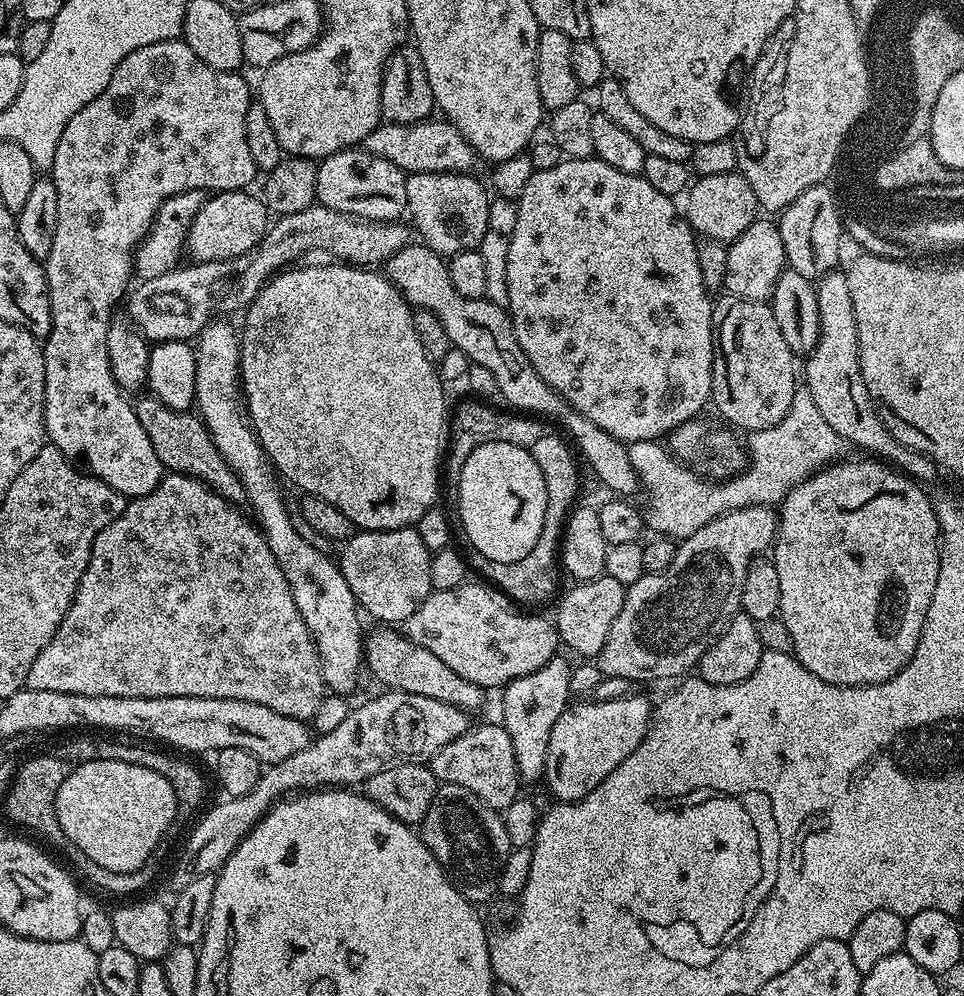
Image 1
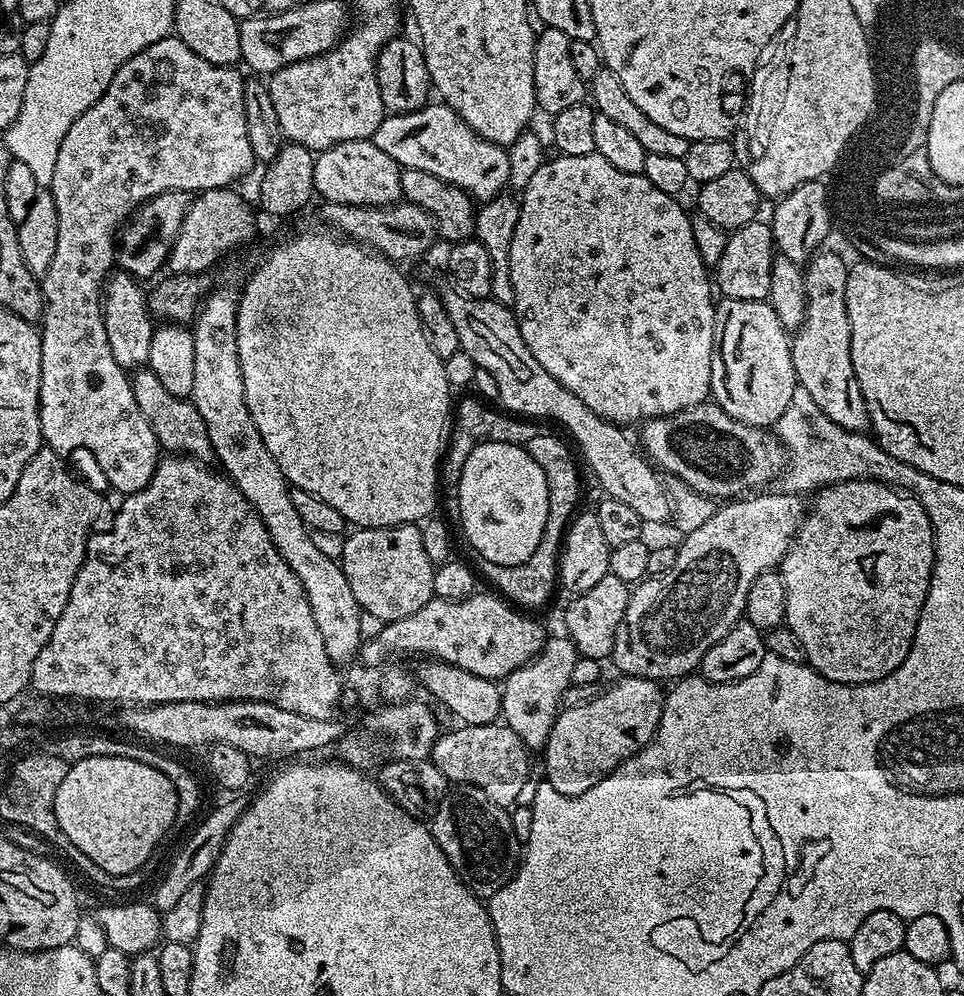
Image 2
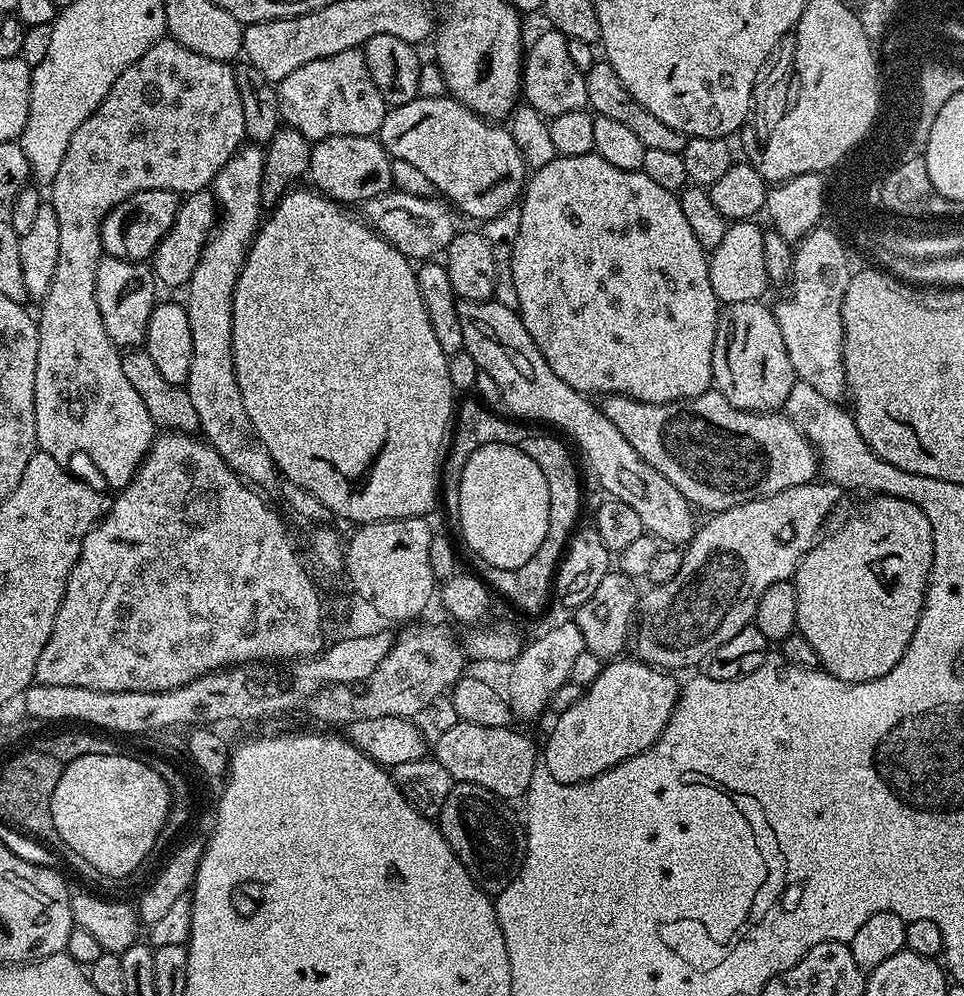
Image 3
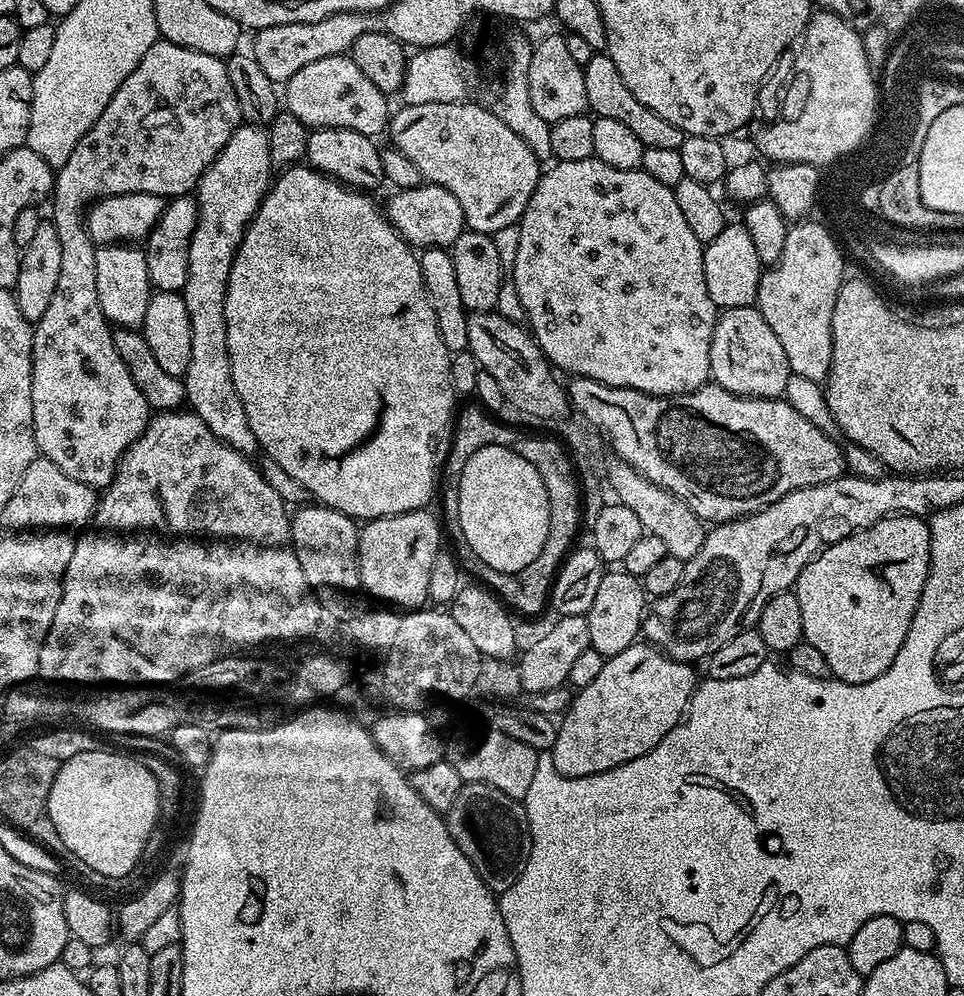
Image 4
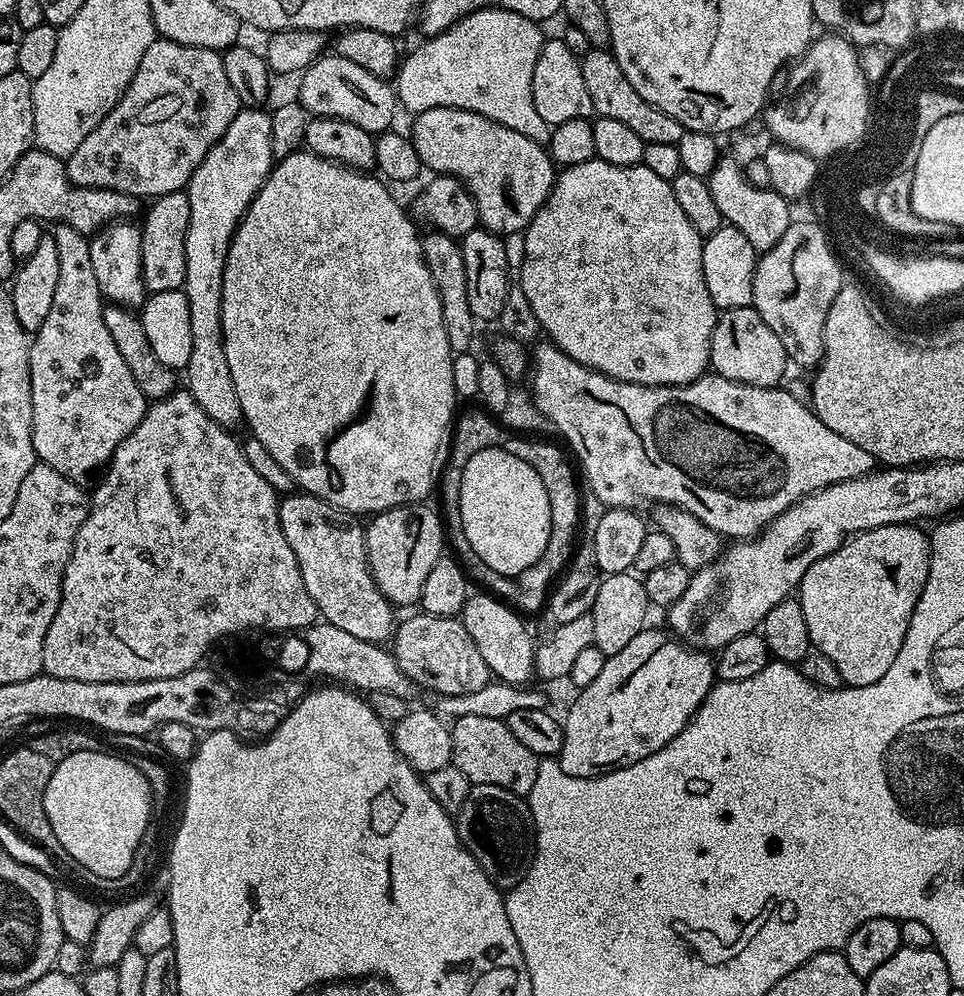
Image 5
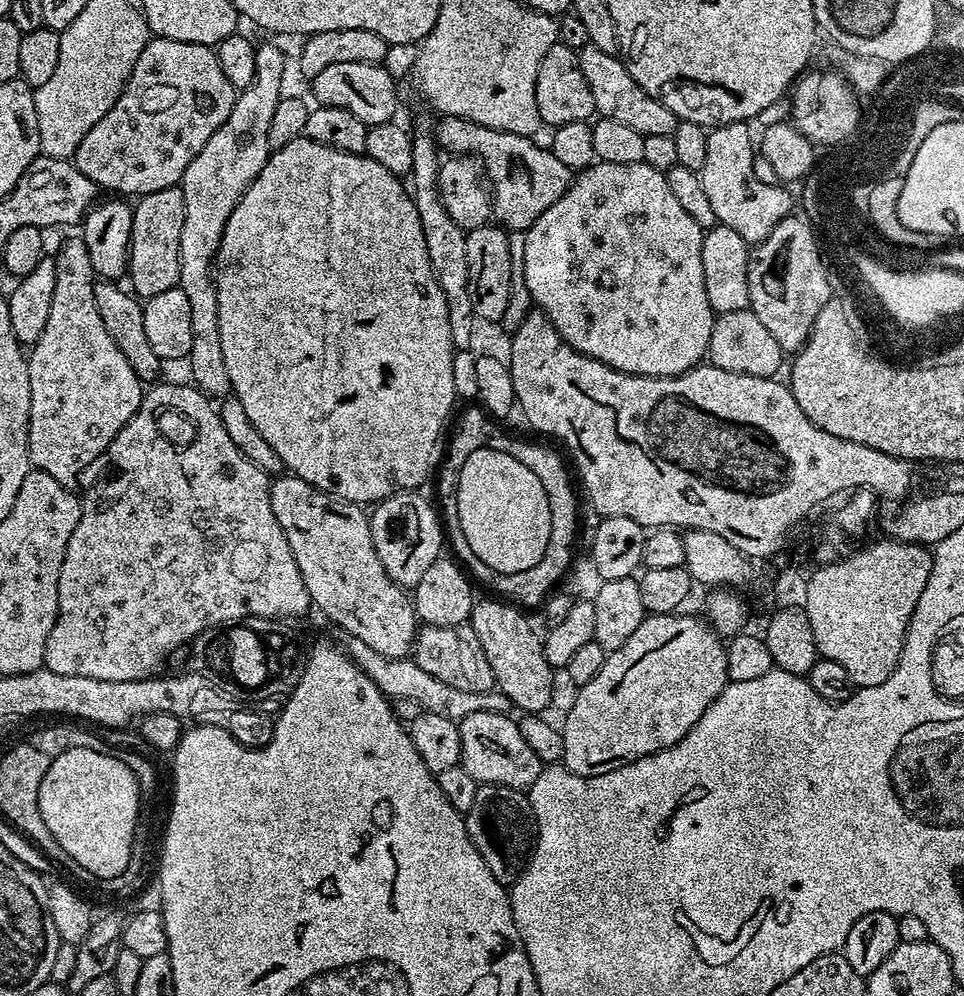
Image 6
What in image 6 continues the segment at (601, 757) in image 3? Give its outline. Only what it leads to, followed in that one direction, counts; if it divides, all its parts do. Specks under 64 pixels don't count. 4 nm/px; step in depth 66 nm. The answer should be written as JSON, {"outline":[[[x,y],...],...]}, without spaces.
{"outline":[[[645,615],[642,626],[630,634],[630,639],[623,646],[618,646],[618,650],[608,653],[598,675],[575,689],[576,697],[562,723],[563,767],[579,776],[597,776],[666,750],[686,738],[694,722],[698,722],[718,694],[722,694],[730,682],[726,670],[725,641],[707,619],[699,615],[684,615]]]}

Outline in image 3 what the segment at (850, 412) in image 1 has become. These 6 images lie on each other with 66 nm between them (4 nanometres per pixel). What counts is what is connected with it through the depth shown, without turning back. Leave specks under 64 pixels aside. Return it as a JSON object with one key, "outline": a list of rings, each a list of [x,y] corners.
{"outline":[[[827,226],[815,228],[795,245],[790,277],[792,293],[788,300],[774,304],[778,330],[782,330],[782,342],[786,342],[786,354],[797,380],[814,386],[822,398],[837,402],[843,401],[848,391],[842,326],[842,302],[852,277],[847,269],[848,253],[849,249]]]}

